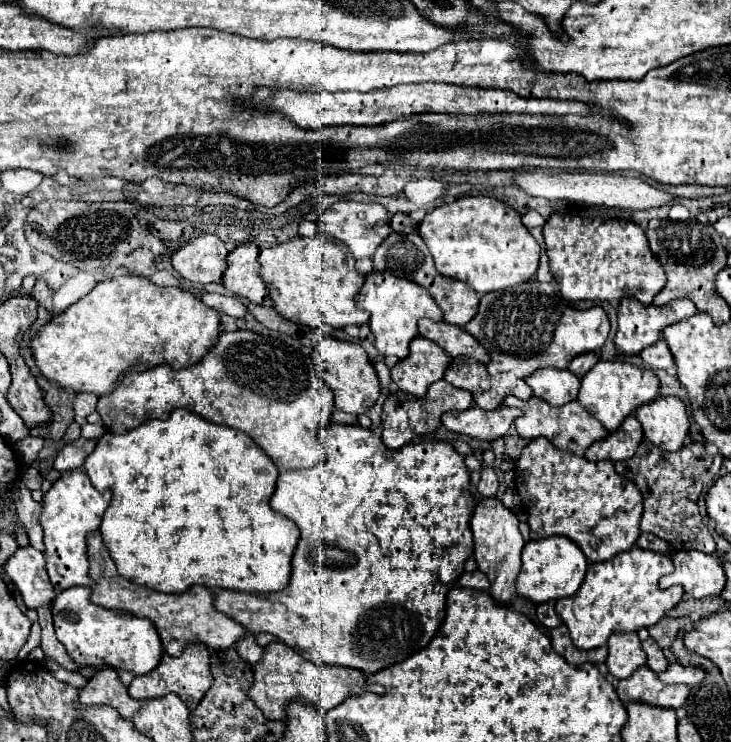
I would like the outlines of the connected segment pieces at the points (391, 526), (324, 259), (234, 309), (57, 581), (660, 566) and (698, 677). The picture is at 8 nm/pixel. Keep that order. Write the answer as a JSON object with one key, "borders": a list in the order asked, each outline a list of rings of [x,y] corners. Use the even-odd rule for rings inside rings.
{"borders":[[[[328,424],[326,426],[326,436],[322,440],[324,446],[324,460],[308,470],[284,470],[278,476],[276,482],[276,492],[270,500],[270,506],[292,518],[298,528],[300,528],[300,540],[292,556],[292,574],[290,582],[284,590],[278,590],[276,594],[248,594],[248,592],[238,592],[238,590],[220,590],[214,596],[214,608],[238,624],[242,624],[248,632],[260,634],[260,632],[270,632],[274,634],[280,642],[286,646],[294,648],[300,656],[314,664],[338,664],[338,666],[350,666],[360,670],[362,674],[374,674],[386,666],[398,664],[422,648],[430,644],[434,634],[438,632],[444,616],[446,616],[446,594],[448,588],[452,588],[458,582],[458,576],[464,572],[464,562],[472,556],[474,550],[474,540],[472,540],[472,530],[470,530],[470,516],[474,508],[474,498],[470,492],[470,470],[464,464],[464,456],[456,452],[456,448],[450,442],[418,442],[418,444],[406,444],[406,448],[400,448],[398,452],[390,452],[384,444],[382,438],[358,424]]],[[[312,236],[312,238],[292,238],[288,242],[282,242],[274,248],[260,250],[258,256],[260,262],[260,278],[264,280],[268,294],[274,302],[274,308],[280,312],[282,318],[294,324],[304,324],[308,328],[318,328],[328,325],[332,328],[344,328],[348,324],[364,324],[368,322],[368,312],[360,310],[354,302],[354,296],[358,294],[358,288],[362,288],[364,274],[360,274],[354,268],[354,256],[350,256],[350,250],[344,244],[330,242],[324,236]]],[[[202,294],[202,302],[210,308],[214,308],[216,312],[224,312],[232,318],[242,318],[248,310],[246,306],[234,298],[234,296],[222,296],[222,294]]],[[[74,470],[62,474],[52,488],[42,496],[40,526],[44,530],[46,544],[46,570],[56,592],[72,586],[90,586],[88,576],[88,556],[86,556],[86,536],[100,528],[102,516],[110,504],[110,494],[98,492],[84,470]]],[[[636,546],[606,562],[590,564],[586,580],[576,596],[556,602],[556,612],[568,626],[574,646],[580,650],[592,650],[604,646],[614,632],[636,632],[654,626],[682,600],[684,594],[680,585],[664,590],[658,588],[658,580],[670,572],[674,572],[674,566],[668,556]]],[[[678,662],[670,664],[666,672],[658,674],[658,678],[664,684],[686,684],[688,688],[700,684],[704,680],[704,670],[702,668],[692,668],[692,666],[682,666]]]]}

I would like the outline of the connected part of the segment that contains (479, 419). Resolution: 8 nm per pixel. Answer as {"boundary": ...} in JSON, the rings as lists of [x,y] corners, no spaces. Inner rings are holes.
{"boundary":[[[472,406],[464,412],[458,410],[446,412],[442,416],[442,424],[452,432],[492,442],[496,438],[502,438],[518,416],[522,416],[522,410],[518,408],[500,406],[496,410],[482,410],[478,406]]]}

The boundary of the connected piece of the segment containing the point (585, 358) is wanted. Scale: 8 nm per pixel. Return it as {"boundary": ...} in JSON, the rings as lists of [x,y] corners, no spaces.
{"boundary":[[[586,352],[586,354],[582,354],[582,356],[576,356],[576,358],[568,364],[568,370],[574,372],[578,378],[582,378],[596,362],[598,362],[596,354],[594,354],[594,352]]]}

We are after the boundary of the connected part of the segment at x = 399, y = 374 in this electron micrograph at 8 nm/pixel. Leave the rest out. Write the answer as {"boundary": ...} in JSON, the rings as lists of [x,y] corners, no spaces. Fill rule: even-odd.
{"boundary":[[[416,336],[410,344],[410,354],[390,370],[392,380],[402,392],[408,392],[416,398],[422,398],[432,382],[444,378],[444,372],[450,364],[450,356],[438,348],[432,340]]]}

